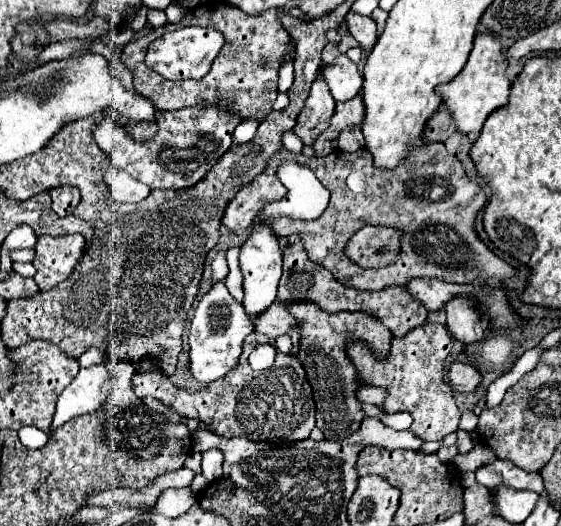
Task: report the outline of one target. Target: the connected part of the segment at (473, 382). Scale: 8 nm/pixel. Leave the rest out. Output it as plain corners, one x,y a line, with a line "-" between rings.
456,361
450,369
448,369
448,377
450,377
450,385
452,389
460,391
460,393
470,393
470,391
476,391
482,383
482,375
478,369
474,369
472,365
468,363
460,363

